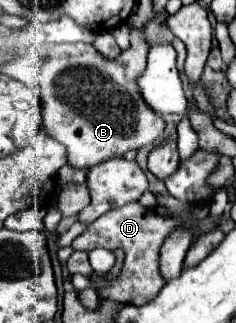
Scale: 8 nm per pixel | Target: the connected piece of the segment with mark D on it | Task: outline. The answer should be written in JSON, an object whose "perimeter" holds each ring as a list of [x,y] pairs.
{"perimeter":[[[133,202],[123,208],[109,210],[107,214],[97,218],[97,222],[91,224],[81,236],[77,236],[71,246],[73,250],[85,252],[95,248],[123,250],[125,260],[115,278],[109,278],[109,272],[91,272],[87,278],[91,280],[91,288],[99,294],[99,298],[139,306],[143,302],[149,302],[163,286],[163,280],[159,278],[159,246],[163,244],[163,234],[167,234],[167,230],[171,230],[171,222],[167,222],[167,218],[141,206],[139,202]]]}

